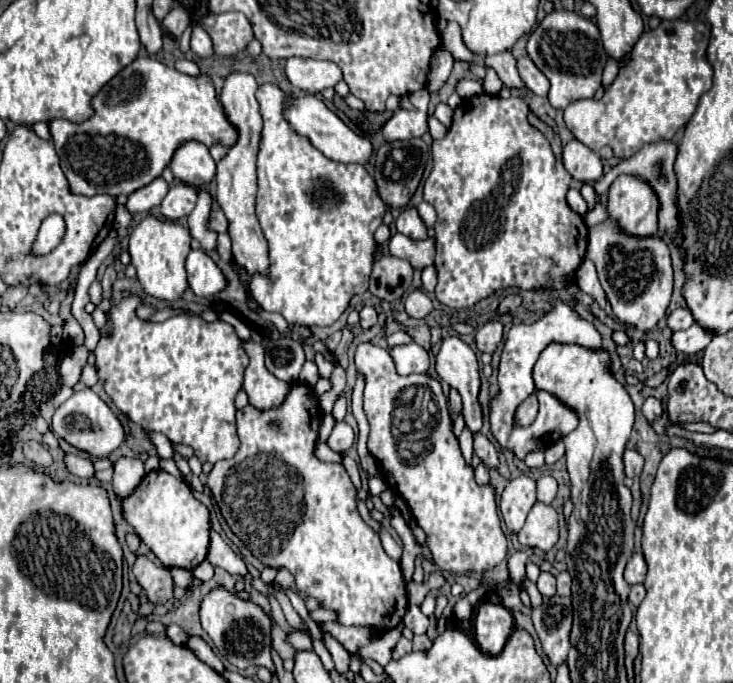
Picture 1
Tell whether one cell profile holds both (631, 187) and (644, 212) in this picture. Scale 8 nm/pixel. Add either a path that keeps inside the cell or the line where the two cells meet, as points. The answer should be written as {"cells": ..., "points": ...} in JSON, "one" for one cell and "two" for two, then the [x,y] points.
{"cells":"one","points":[[645,199]]}

